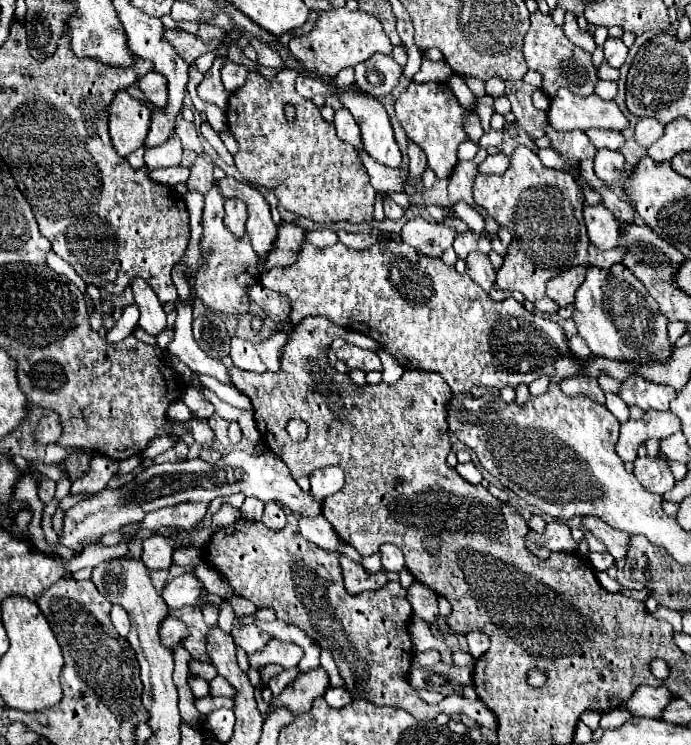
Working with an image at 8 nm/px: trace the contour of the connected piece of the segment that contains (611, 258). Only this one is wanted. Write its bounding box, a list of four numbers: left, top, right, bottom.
[474,145,628,315]

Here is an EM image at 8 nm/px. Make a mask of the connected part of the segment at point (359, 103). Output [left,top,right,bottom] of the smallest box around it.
[324,77,402,167]

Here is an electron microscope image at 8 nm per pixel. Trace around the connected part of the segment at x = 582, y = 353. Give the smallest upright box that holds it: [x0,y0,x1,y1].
[570,335,590,363]

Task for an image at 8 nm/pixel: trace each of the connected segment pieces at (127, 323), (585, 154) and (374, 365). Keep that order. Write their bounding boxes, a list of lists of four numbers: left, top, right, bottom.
[[106,305,138,343],[546,125,596,161],[328,343,382,373]]

